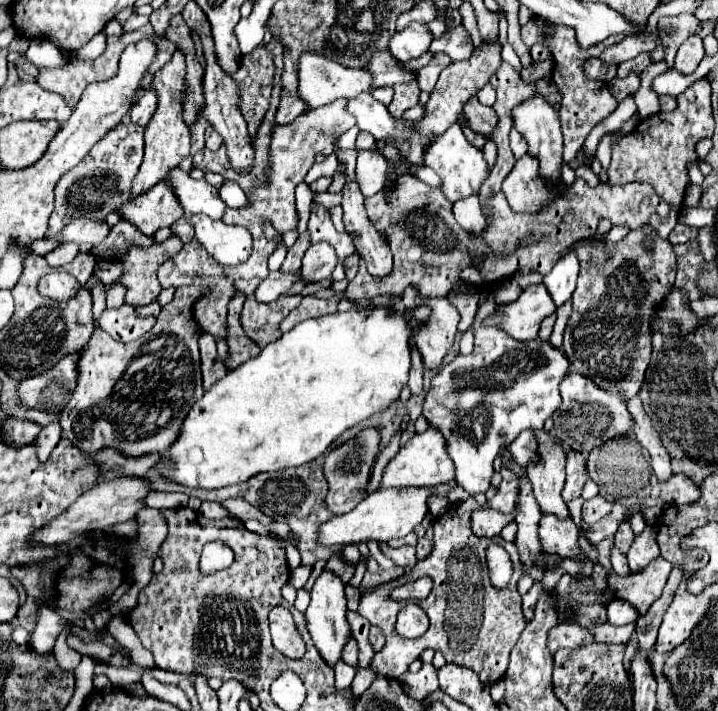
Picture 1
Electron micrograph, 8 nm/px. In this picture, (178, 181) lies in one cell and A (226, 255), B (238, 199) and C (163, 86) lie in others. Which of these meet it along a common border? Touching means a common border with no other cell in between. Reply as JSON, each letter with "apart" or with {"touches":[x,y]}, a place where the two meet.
{"A":{"touches":[207,215]},"B":{"touches":[221,198]},"C":{"touches":[169,172]}}

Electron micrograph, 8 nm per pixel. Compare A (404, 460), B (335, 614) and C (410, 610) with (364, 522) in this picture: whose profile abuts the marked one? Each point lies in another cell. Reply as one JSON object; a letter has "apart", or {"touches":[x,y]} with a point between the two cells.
{"A":{"touches":[417,487]},"B":"apart","C":"apart"}

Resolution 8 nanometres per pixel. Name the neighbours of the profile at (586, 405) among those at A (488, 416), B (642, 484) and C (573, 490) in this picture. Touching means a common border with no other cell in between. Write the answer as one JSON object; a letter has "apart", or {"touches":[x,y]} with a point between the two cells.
{"A":{"touches":[559,392]},"B":{"touches":[607,440]},"C":{"touches":[578,451]}}

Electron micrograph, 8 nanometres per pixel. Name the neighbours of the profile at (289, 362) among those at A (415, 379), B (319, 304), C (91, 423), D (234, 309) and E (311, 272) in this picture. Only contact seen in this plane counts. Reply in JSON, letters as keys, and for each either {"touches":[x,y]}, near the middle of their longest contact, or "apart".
{"A":{"touches":[410,364]},"B":{"touches":[308,319]},"C":{"touches":[181,424]},"D":{"touches":[244,361]},"E":"apart"}

